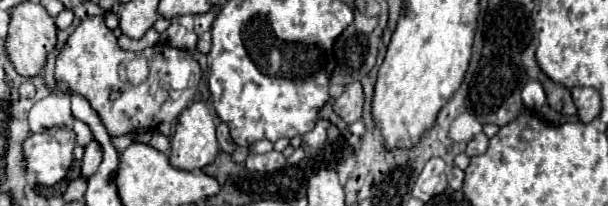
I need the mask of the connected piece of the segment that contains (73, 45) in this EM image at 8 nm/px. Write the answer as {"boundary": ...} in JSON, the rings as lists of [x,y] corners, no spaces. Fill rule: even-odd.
{"boundary":[[[90,17],[76,27],[76,31],[66,41],[62,53],[58,55],[54,73],[58,89],[62,93],[76,93],[88,99],[110,135],[130,135],[138,129],[150,127],[156,129],[162,121],[166,121],[162,109],[166,99],[172,97],[172,107],[180,103],[180,99],[184,99],[188,105],[194,99],[194,91],[202,73],[198,63],[192,61],[192,55],[186,49],[178,49],[168,43],[158,43],[156,47],[144,49],[142,55],[152,65],[148,81],[138,87],[124,83],[118,75],[118,69],[122,61],[128,61],[128,57],[132,55],[118,47],[118,41],[114,33],[106,27],[104,17]]]}

